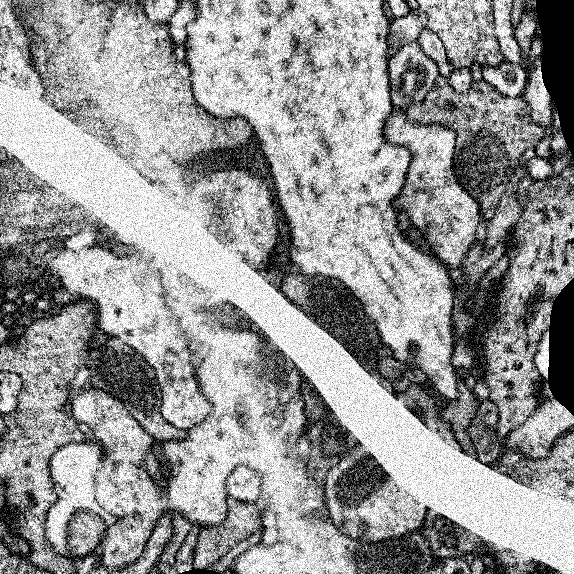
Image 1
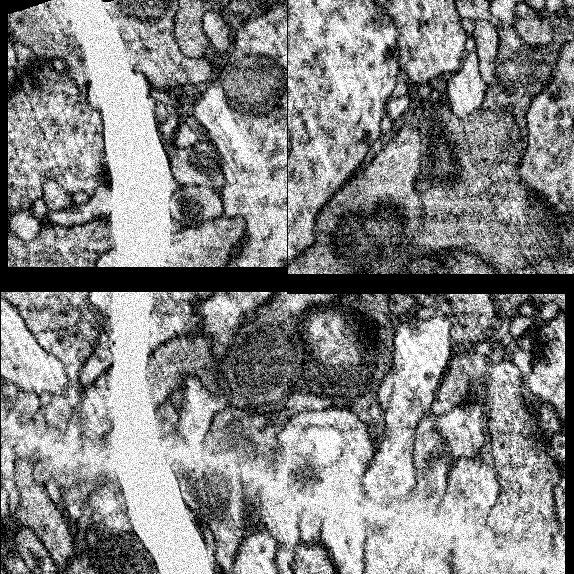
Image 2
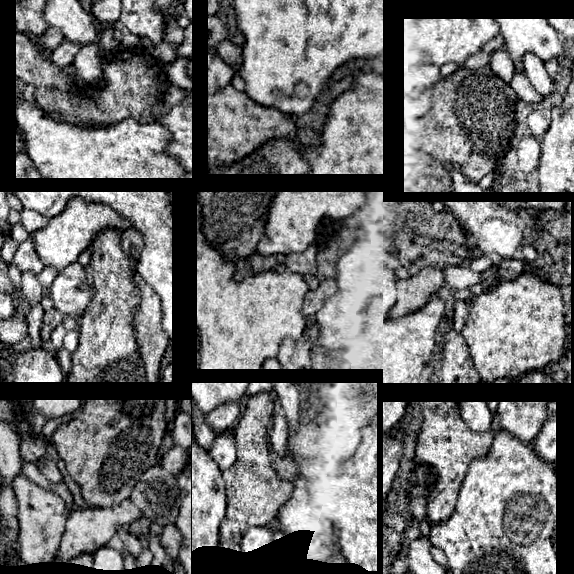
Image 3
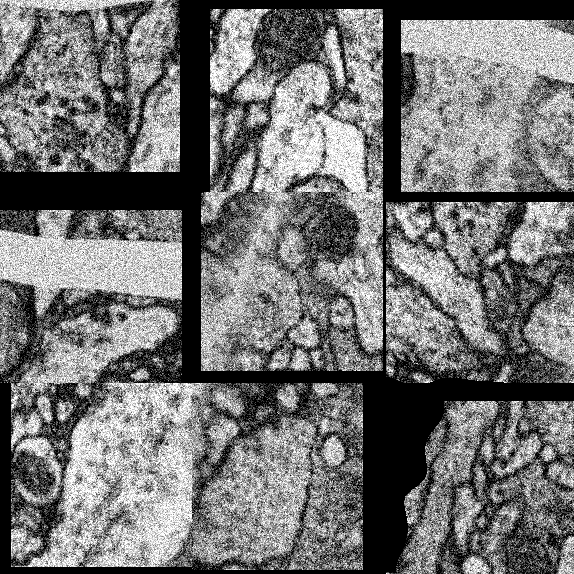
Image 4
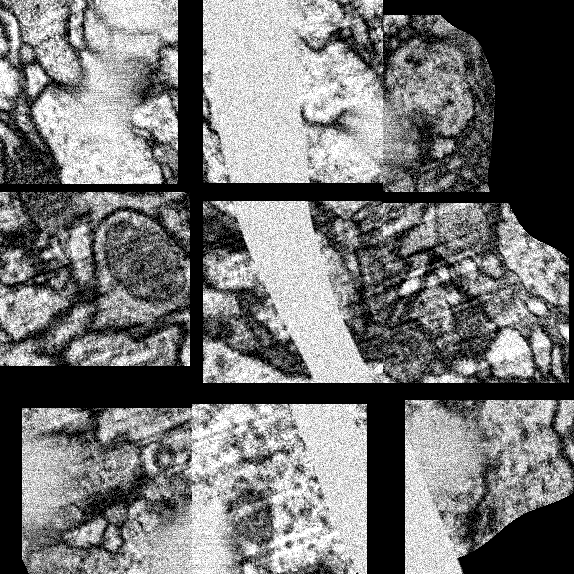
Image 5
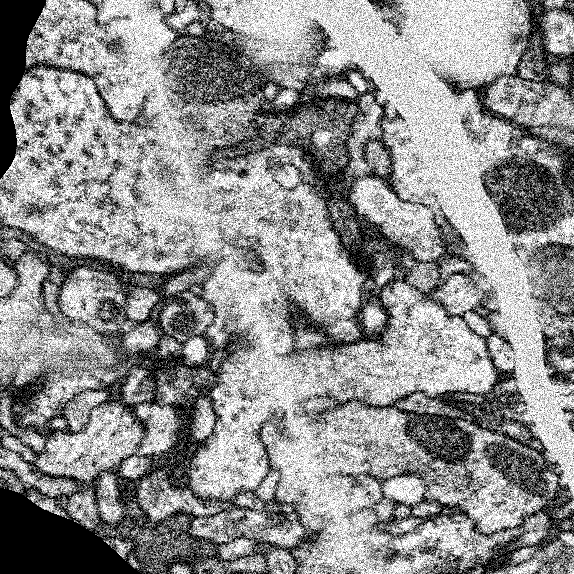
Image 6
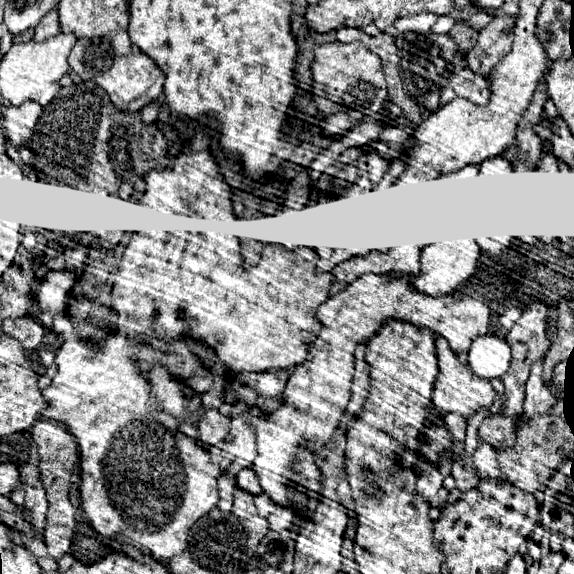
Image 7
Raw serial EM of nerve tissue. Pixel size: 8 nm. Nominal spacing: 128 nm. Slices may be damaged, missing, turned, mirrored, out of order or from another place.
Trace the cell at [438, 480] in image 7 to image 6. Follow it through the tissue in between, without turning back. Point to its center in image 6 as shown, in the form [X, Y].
[403, 489]

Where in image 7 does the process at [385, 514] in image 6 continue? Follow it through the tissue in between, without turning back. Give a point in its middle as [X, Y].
[465, 472]

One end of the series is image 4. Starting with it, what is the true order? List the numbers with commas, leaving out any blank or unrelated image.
4, 1, 2, 5, 3, 6, 7

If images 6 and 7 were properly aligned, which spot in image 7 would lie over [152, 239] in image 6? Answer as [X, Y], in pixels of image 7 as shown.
[272, 136]

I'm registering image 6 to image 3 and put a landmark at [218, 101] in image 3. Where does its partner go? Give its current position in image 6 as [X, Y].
[211, 310]

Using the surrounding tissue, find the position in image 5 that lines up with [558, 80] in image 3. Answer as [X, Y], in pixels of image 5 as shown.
[558, 318]

